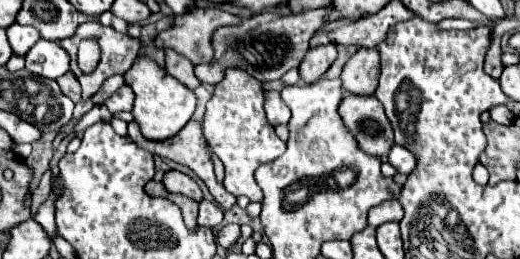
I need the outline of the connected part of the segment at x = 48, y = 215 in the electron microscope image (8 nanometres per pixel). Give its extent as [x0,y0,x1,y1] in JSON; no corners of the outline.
[36,193,56,235]

